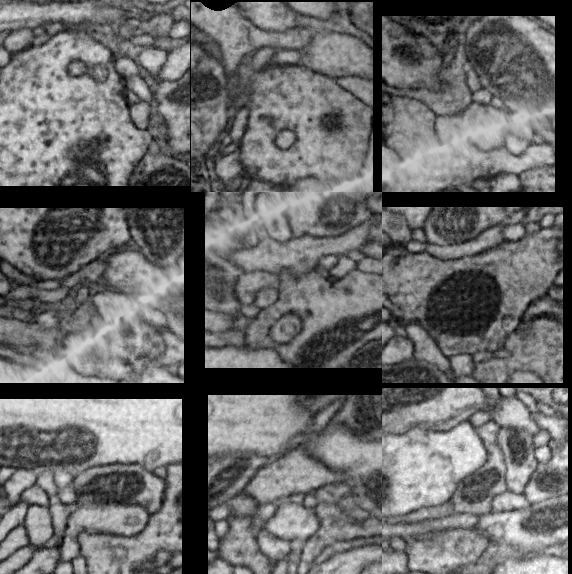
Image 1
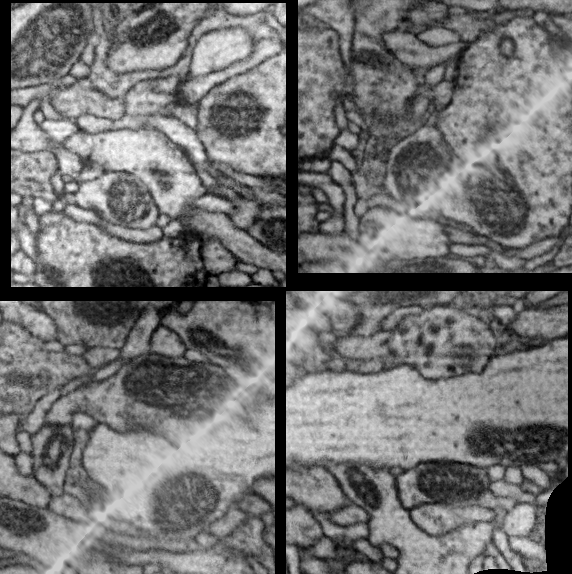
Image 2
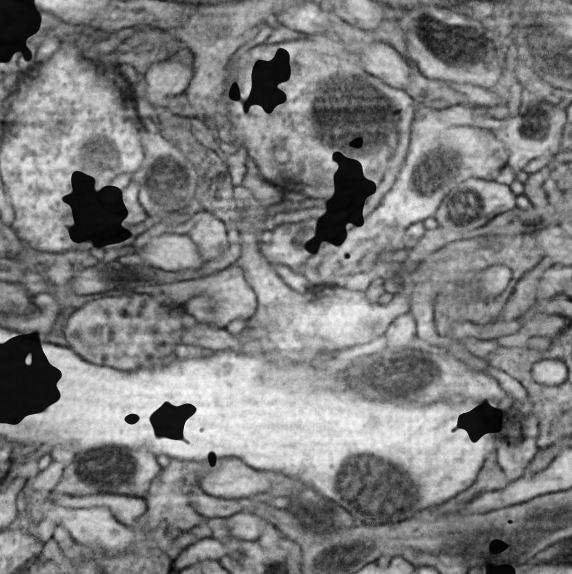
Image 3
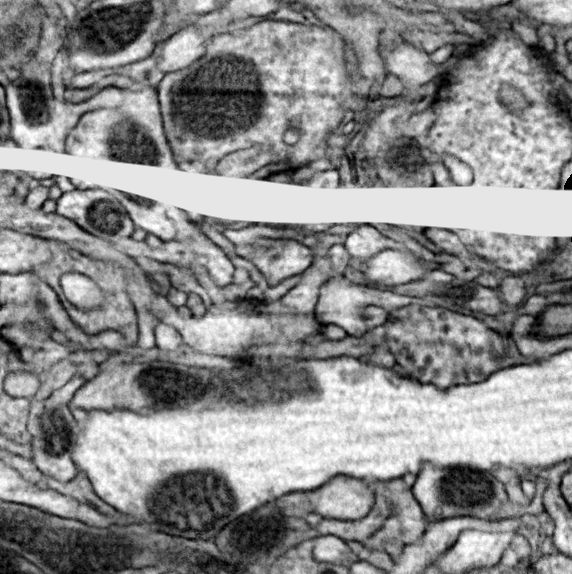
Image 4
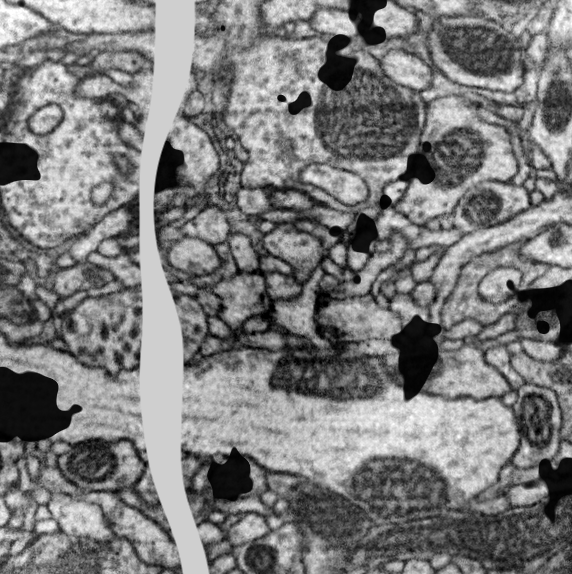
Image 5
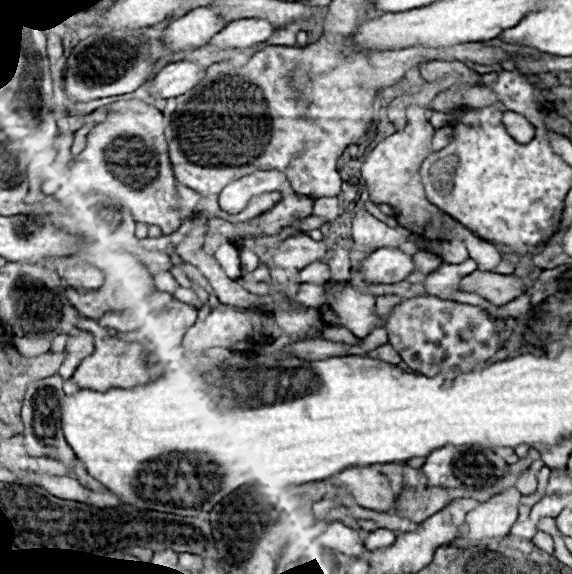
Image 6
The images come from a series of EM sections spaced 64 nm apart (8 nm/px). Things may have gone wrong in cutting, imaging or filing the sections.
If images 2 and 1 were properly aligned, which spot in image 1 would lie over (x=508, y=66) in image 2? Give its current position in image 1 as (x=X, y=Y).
(x=73, y=84)

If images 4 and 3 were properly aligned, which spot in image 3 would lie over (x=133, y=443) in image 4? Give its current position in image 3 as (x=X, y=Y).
(x=438, y=431)

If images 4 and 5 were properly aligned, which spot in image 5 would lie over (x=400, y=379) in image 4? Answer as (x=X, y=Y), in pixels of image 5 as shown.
(x=195, y=366)

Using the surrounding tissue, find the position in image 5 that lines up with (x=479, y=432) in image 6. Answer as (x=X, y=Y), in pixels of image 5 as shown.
(x=85, y=424)

